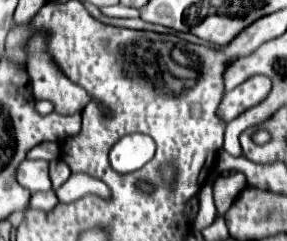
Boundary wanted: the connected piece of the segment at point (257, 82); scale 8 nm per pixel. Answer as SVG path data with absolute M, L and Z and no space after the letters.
M255 75L243 81L239 87L235 87L225 95L219 107L219 113L221 113L219 117L229 123L231 119L235 119L235 115L241 115L249 107L255 107L257 103L261 103L269 91L271 91L271 79L263 75Z

